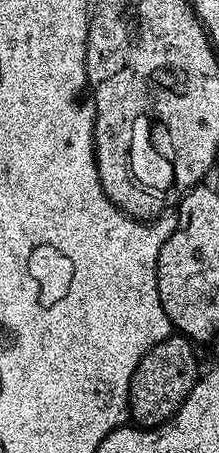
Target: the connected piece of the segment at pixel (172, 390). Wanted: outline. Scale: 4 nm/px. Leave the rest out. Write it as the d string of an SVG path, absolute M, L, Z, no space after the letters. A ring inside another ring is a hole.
M173 332L168 338L161 340L161 344L145 352L141 364L137 364L131 377L129 414L138 425L144 428L159 426L162 422L174 418L201 377L199 362L195 359L195 350L197 350L196 343L178 332Z

